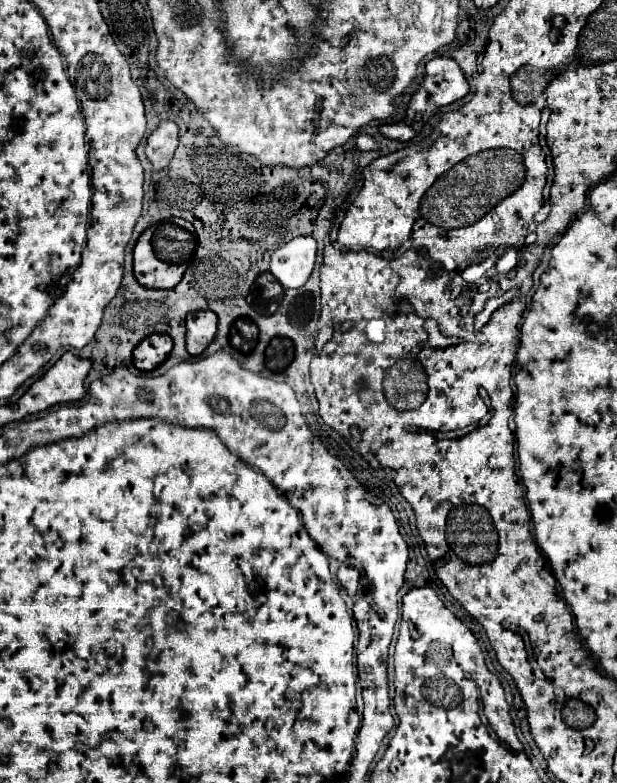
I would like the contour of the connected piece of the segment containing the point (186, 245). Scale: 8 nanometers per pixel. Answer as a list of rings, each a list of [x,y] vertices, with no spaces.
[[[164,220],[142,232],[134,248],[134,276],[146,288],[174,288],[196,252],[196,236],[176,222]]]

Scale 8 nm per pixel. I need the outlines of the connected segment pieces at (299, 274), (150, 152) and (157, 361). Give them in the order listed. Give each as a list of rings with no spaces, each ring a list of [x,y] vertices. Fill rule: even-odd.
[[[296,236],[272,252],[270,272],[284,288],[300,288],[310,278],[316,264],[316,240]]]
[[[164,120],[158,124],[158,128],[150,134],[146,144],[146,156],[152,162],[154,170],[162,170],[174,156],[174,150],[178,146],[178,124]]]
[[[150,334],[140,342],[140,346],[134,348],[132,354],[134,366],[142,372],[154,370],[168,358],[170,350],[172,350],[172,340],[168,338],[168,334]]]

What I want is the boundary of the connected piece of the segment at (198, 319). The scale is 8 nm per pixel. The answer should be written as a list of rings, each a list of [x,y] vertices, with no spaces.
[[[198,310],[186,316],[186,350],[192,356],[200,356],[214,340],[218,318],[210,310]]]

